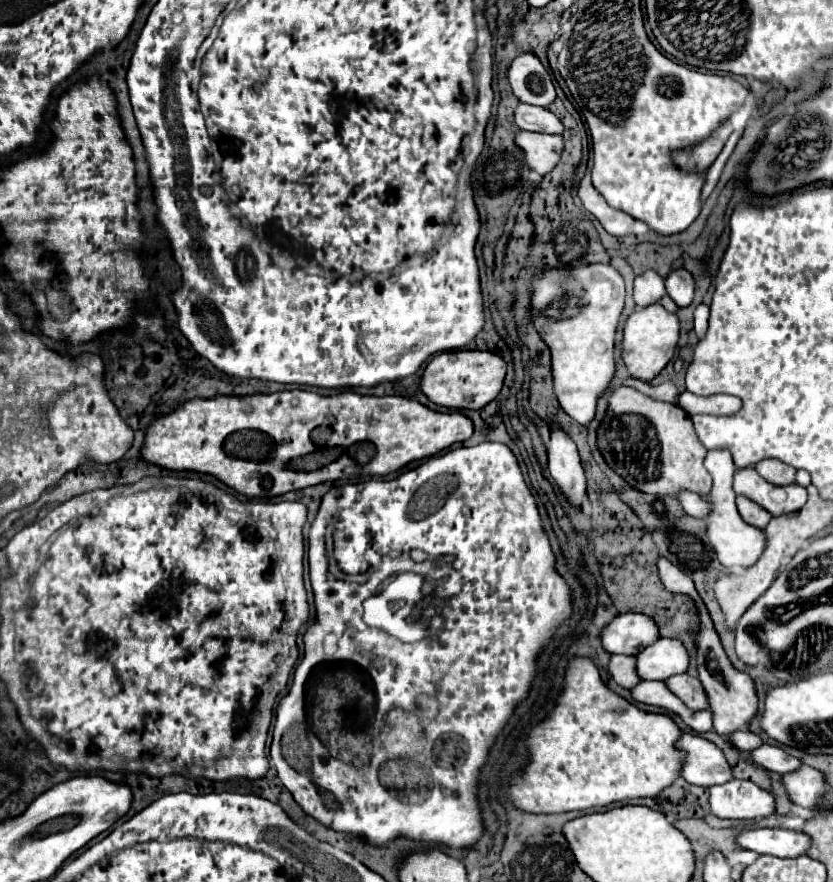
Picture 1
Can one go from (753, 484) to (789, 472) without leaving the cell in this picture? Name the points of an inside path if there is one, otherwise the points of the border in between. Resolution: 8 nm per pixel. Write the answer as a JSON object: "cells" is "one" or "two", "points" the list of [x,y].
{"cells":"two","points":[[754,467],[755,471],[769,483],[785,486],[796,482]]}

